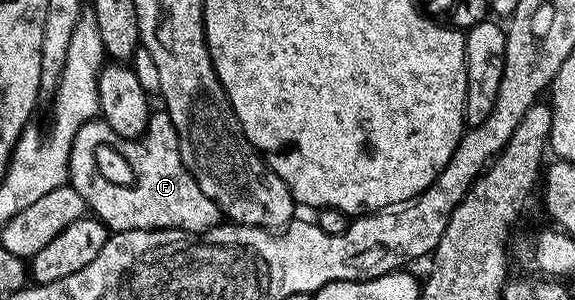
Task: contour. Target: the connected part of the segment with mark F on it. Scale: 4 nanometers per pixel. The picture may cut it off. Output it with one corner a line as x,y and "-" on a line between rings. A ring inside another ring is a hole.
167,111
153,112
146,131
135,141
119,137
102,119
93,119
78,127
78,135
70,147
68,184
82,195
85,206
112,233
135,229
181,229
187,233
203,234
221,224
222,214
214,199
198,187
190,171
182,163
178,131
-
100,145
109,145
124,156
136,176
136,185
115,185
100,170
96,152

